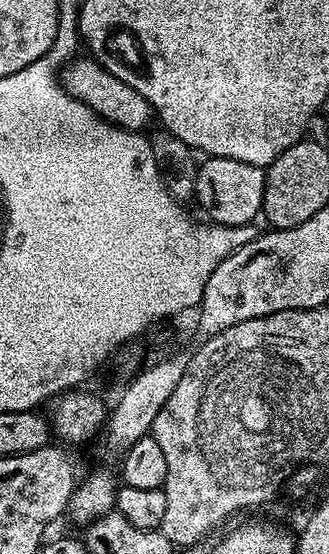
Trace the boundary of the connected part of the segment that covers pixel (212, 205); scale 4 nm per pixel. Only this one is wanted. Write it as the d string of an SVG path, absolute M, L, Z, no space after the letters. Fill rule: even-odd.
M221 156L207 157L196 170L195 203L200 203L201 210L208 215L205 217L213 224L242 226L253 223L264 207L264 174L265 169L250 162Z

